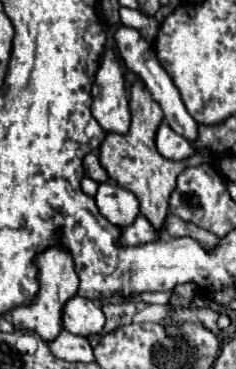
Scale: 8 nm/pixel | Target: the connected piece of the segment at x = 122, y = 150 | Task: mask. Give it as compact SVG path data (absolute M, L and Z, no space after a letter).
M140 78L132 84L132 90L130 90L130 114L132 114L132 124L126 134L114 134L114 132L106 134L106 138L100 146L100 160L102 160L102 166L106 168L110 180L114 180L122 188L130 190L138 198L140 212L150 220L150 224L154 228L162 228L166 214L168 214L168 198L170 198L172 190L176 188L178 174L186 166L210 162L210 156L204 152L198 152L184 162L172 162L172 160L166 160L160 156L160 152L156 150L156 132L164 118L164 112L162 112L160 104L152 100L150 92L146 90L146 86Z

